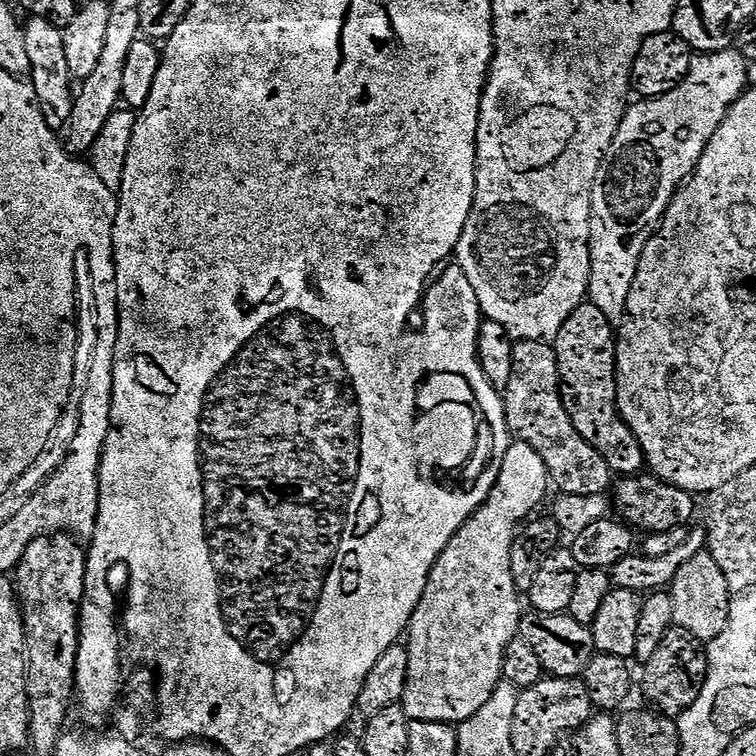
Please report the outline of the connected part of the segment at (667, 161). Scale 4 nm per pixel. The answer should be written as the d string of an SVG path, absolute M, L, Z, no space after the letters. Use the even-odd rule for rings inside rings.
M735 47L724 48L721 52L708 52L705 56L700 56L691 61L688 74L683 80L679 81L675 86L669 87L661 96L652 96L649 100L640 100L629 103L624 109L624 117L618 126L618 130L614 134L614 138L610 142L607 154L600 164L598 170L598 178L594 178L594 194L592 195L592 221L590 222L590 258L592 259L592 269L590 270L589 286L587 295L590 300L598 306L598 310L602 310L602 314L606 314L609 322L623 321L628 310L628 299L630 298L630 286L634 286L634 274L638 274L638 262L642 258L642 250L646 246L648 237L652 235L657 224L664 217L664 211L668 208L668 203L672 197L676 195L677 188L692 175L692 170L696 163L702 158L702 154L706 150L706 146L710 142L710 138L718 130L718 126L728 116L732 105L740 99L742 93L749 87L748 68L749 61L745 60L743 51L737 50Z

